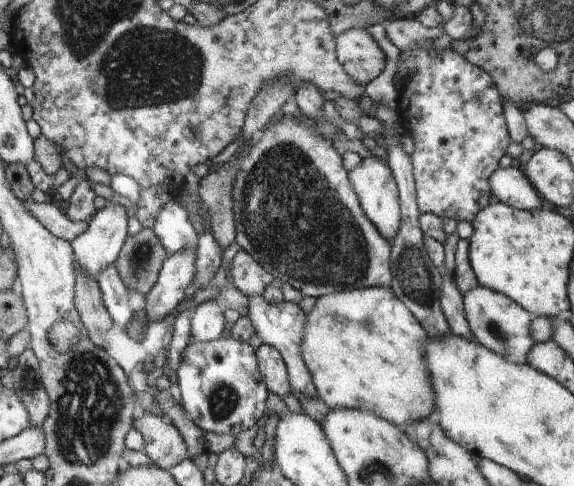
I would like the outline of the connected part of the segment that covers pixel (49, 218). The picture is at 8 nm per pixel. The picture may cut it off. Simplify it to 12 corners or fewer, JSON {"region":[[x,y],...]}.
{"region":[[50,200],[23,201],[25,209],[49,231],[72,241],[86,230]]}

